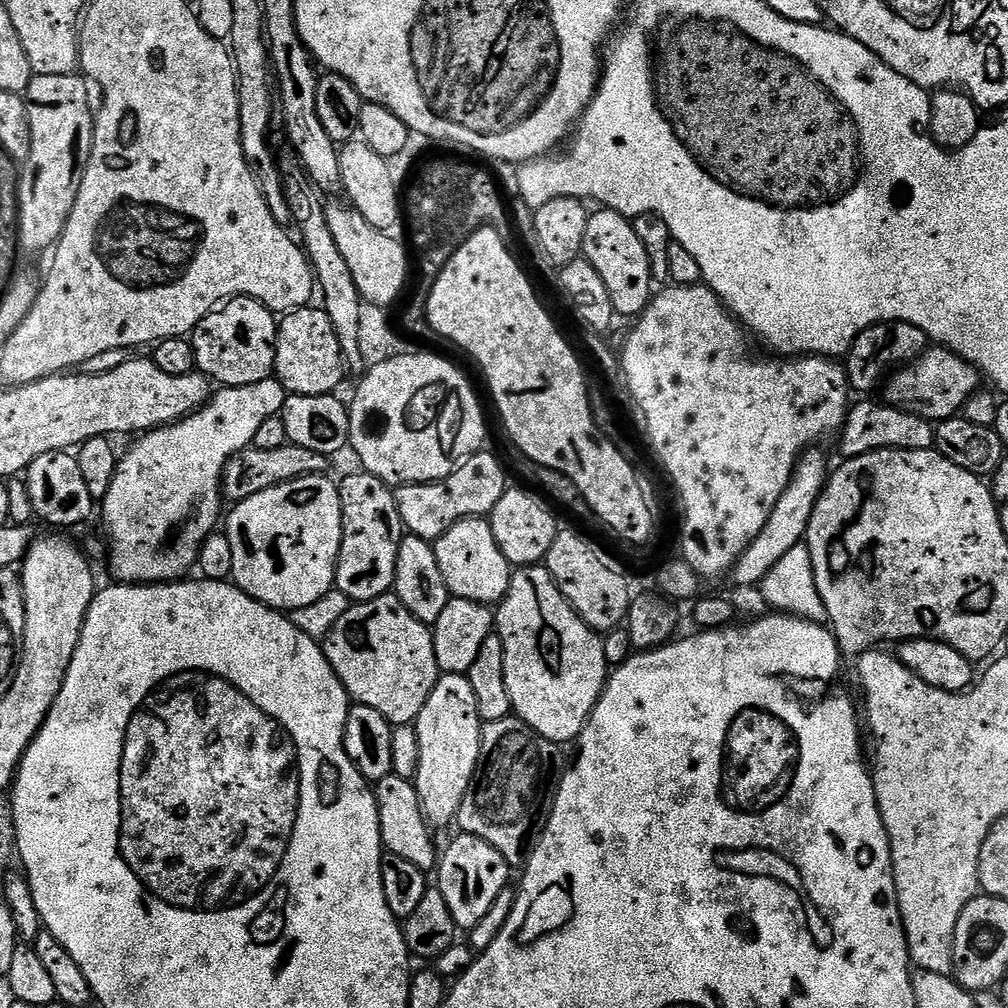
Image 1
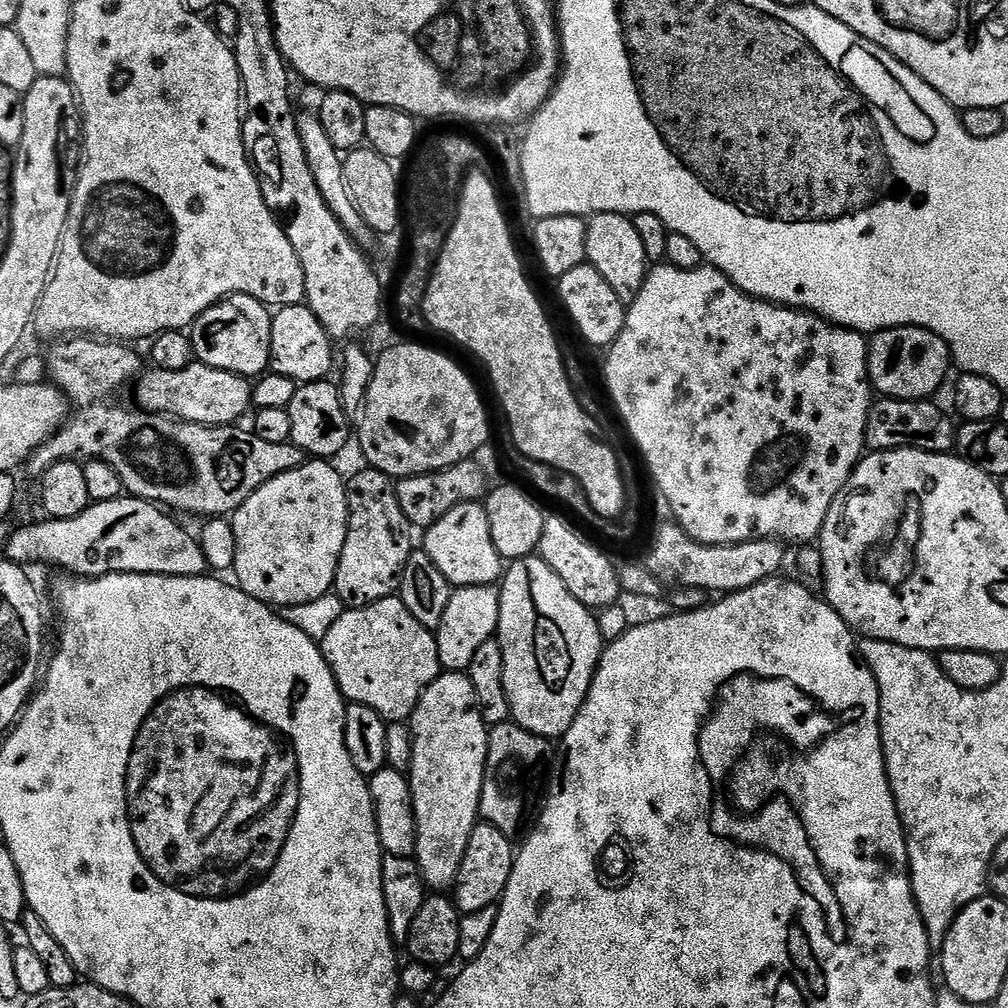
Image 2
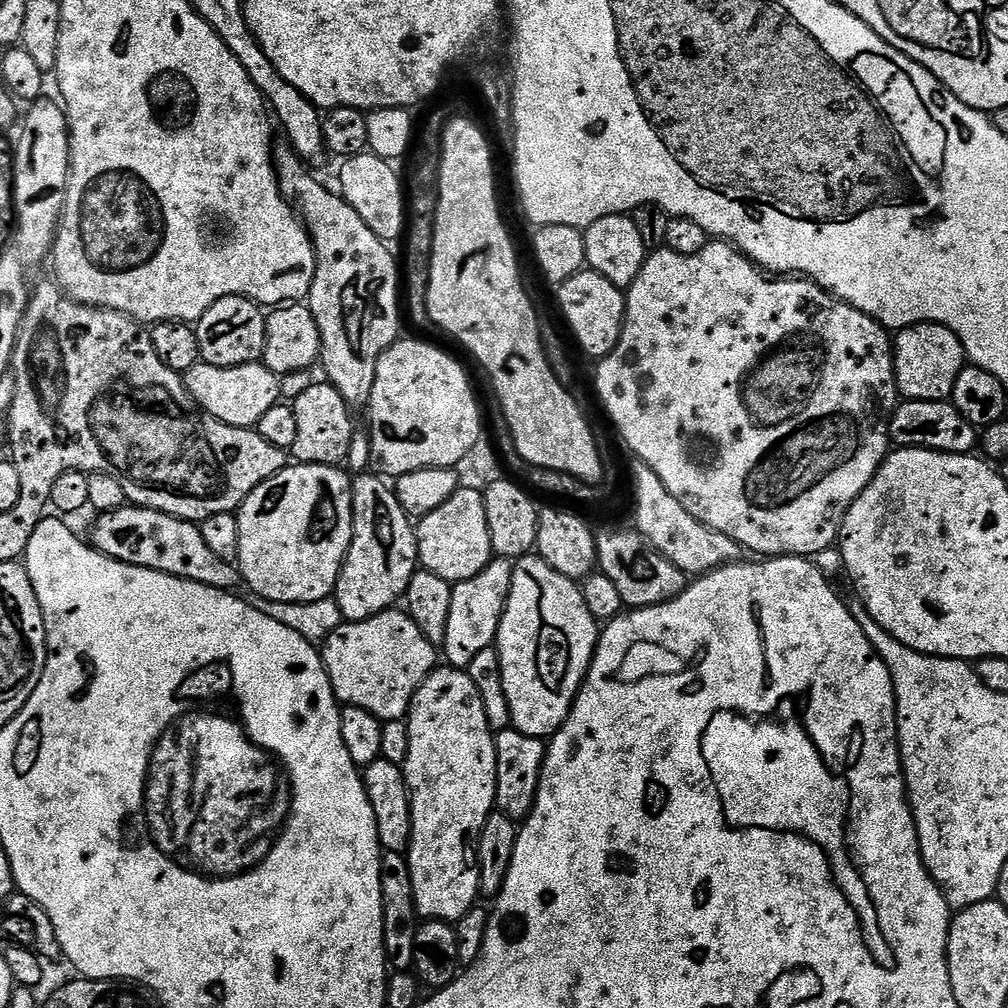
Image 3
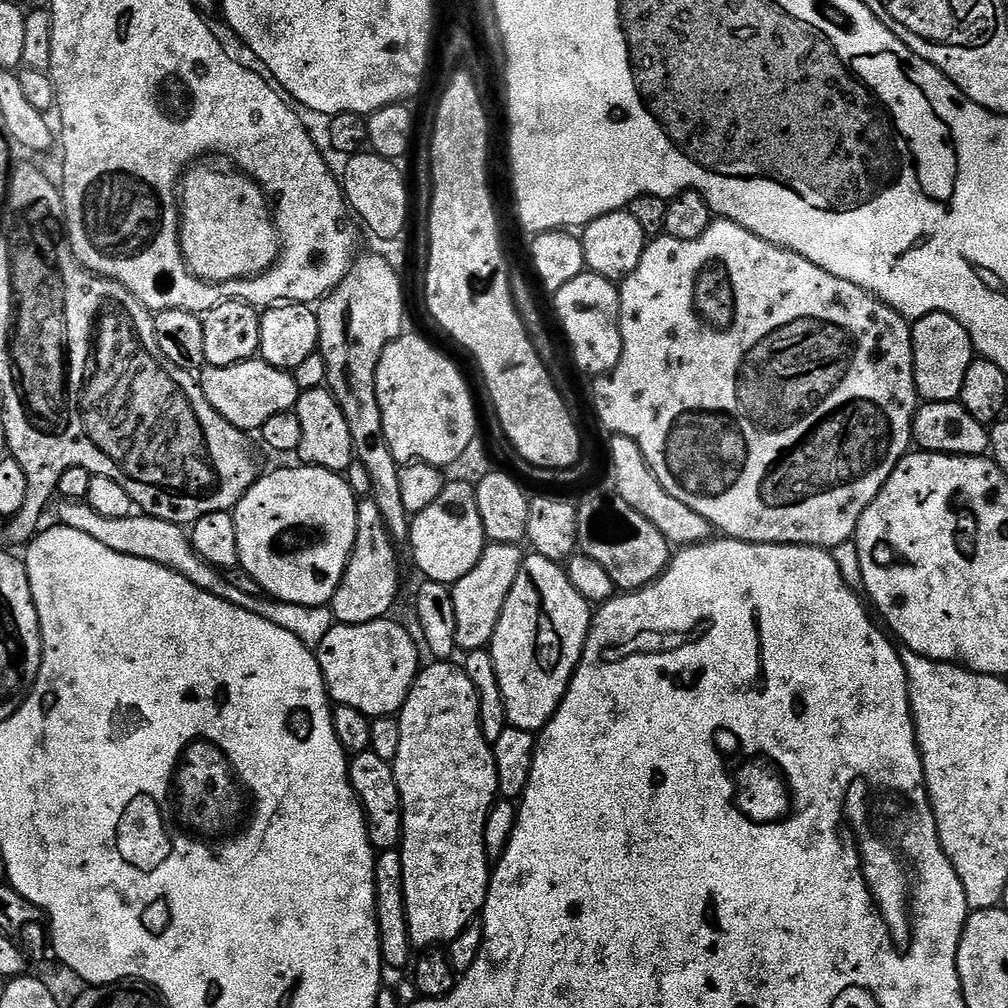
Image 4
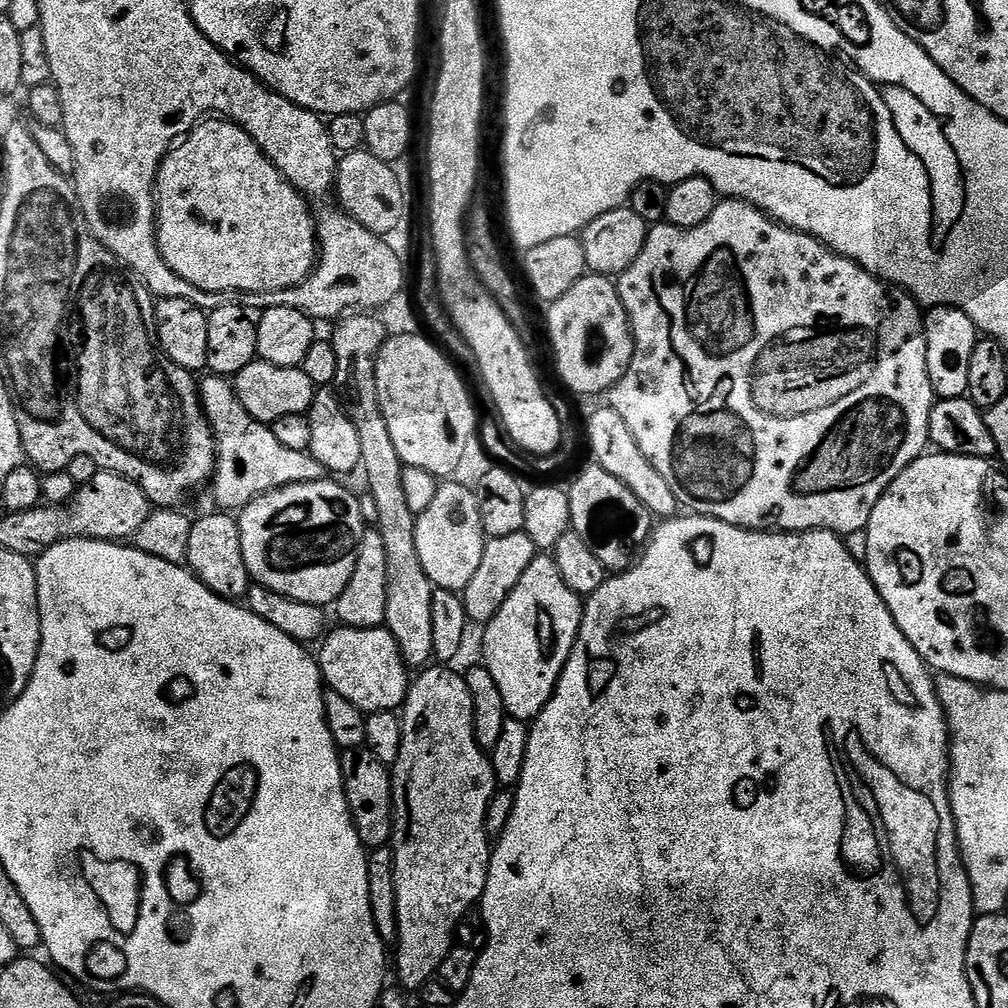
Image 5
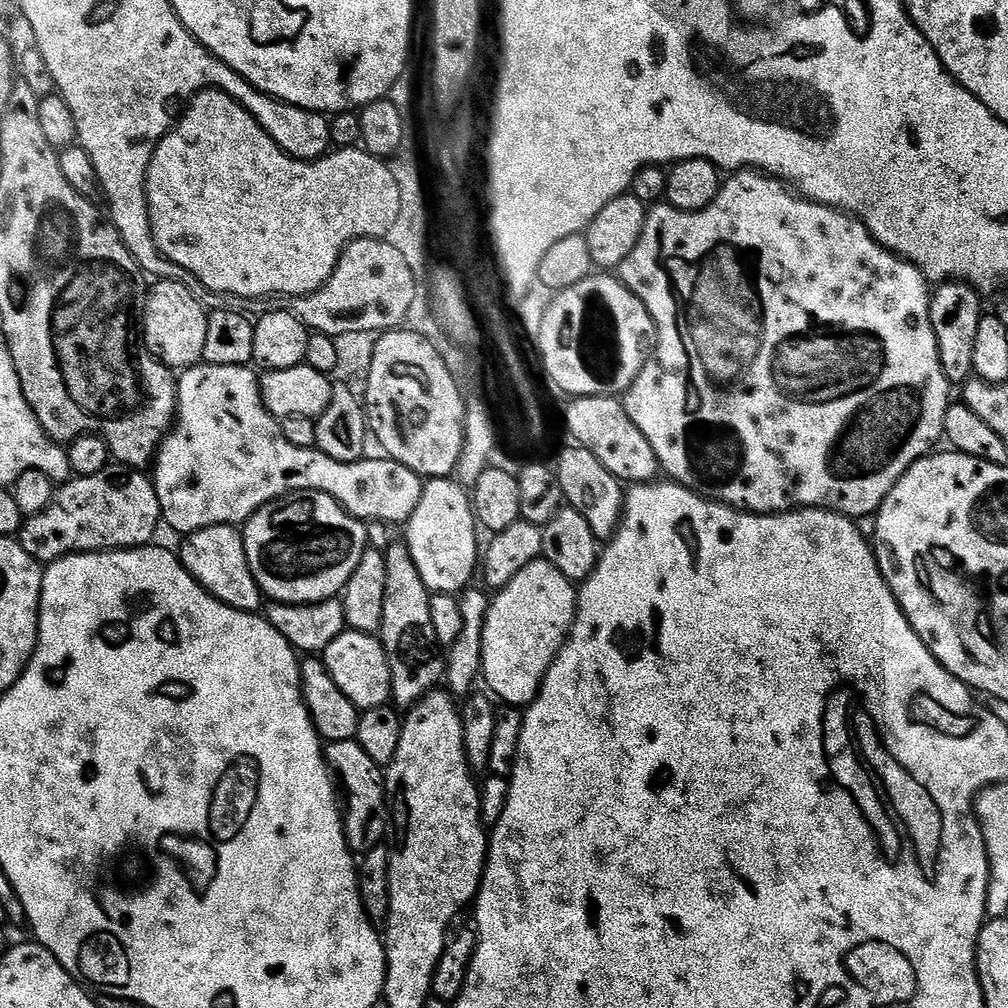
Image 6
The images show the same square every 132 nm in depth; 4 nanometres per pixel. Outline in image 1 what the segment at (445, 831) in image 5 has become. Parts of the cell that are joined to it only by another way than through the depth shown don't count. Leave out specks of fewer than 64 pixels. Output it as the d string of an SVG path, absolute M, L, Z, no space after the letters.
M441 675L430 698L426 698L426 706L422 706L422 714L418 714L415 725L418 734L416 793L424 817L433 829L439 830L455 821L458 806L462 806L462 798L472 785L472 775L480 757L482 721L467 675Z

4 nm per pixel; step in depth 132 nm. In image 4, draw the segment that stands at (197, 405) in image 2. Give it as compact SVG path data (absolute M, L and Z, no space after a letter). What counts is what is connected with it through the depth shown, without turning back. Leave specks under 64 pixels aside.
M259 358L244 360L234 366L205 367L198 379L206 402L210 402L226 422L245 434L255 433L269 418L274 418L274 414L293 411L301 394L291 371L270 366Z

